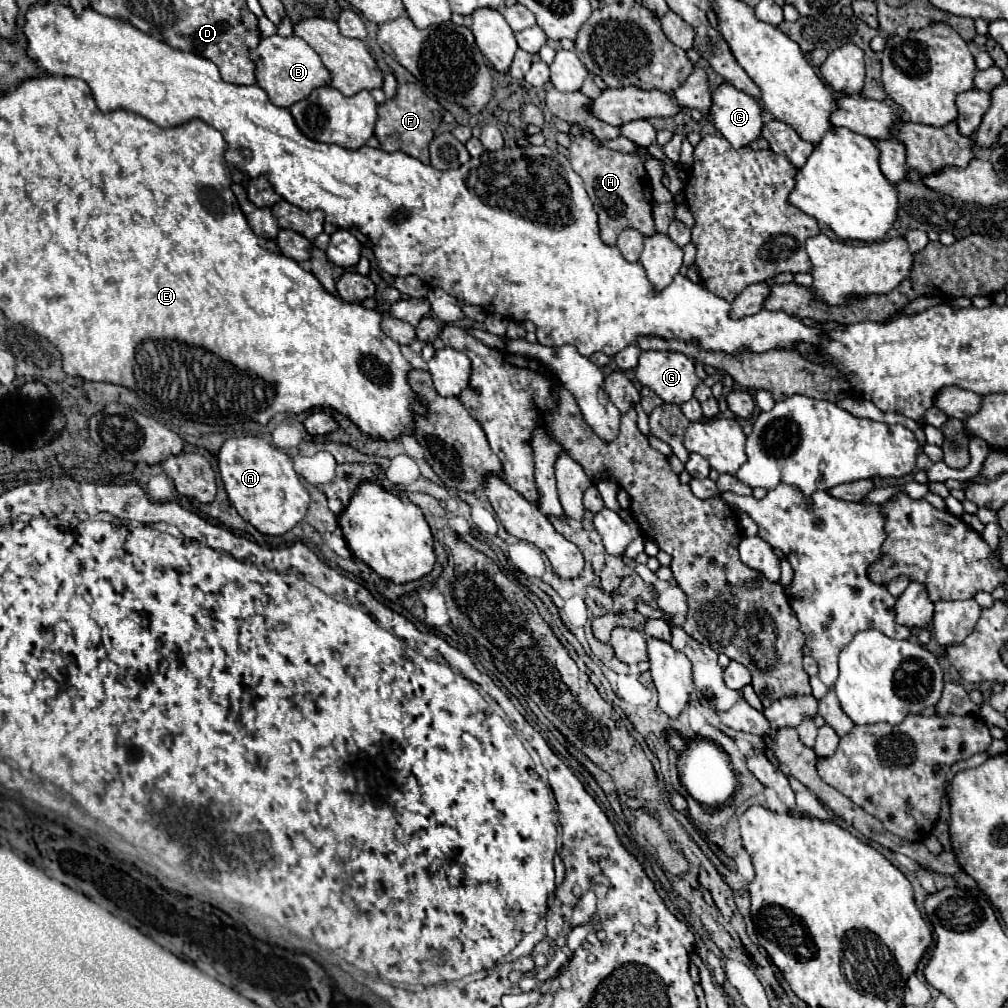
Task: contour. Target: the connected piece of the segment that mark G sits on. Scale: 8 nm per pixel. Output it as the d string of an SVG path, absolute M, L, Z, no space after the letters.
M643 351L639 357L639 365L635 369L635 377L641 385L655 391L665 403L673 405L689 401L693 397L693 389L697 387L697 383L701 383L701 379L695 375L693 361L687 355L675 351Z

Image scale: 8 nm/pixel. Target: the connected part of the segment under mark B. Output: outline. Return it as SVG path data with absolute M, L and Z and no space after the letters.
M271 35L267 39L261 39L259 47L251 51L257 65L257 83L267 93L269 101L281 109L289 109L293 103L303 101L309 97L309 93L317 87L325 87L331 83L331 75L327 67L321 63L321 57L309 47L301 37L281 37Z

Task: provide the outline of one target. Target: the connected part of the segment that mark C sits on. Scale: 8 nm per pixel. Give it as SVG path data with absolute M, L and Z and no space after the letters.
M723 83L713 91L711 121L735 149L741 149L761 137L763 109L755 97Z

